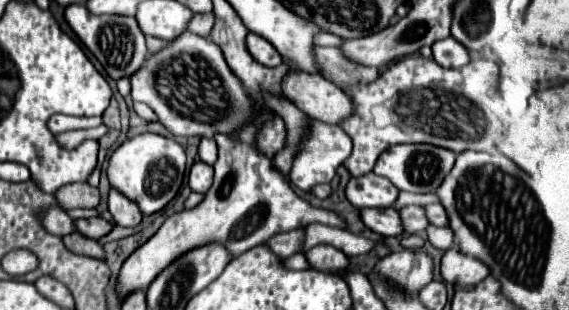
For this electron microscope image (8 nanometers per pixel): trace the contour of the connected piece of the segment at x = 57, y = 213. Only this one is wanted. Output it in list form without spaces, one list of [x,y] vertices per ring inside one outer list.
[[[54,206],[54,210],[48,210],[44,222],[46,222],[46,230],[58,236],[66,236],[75,232],[74,220],[68,218],[68,214],[60,206]]]

